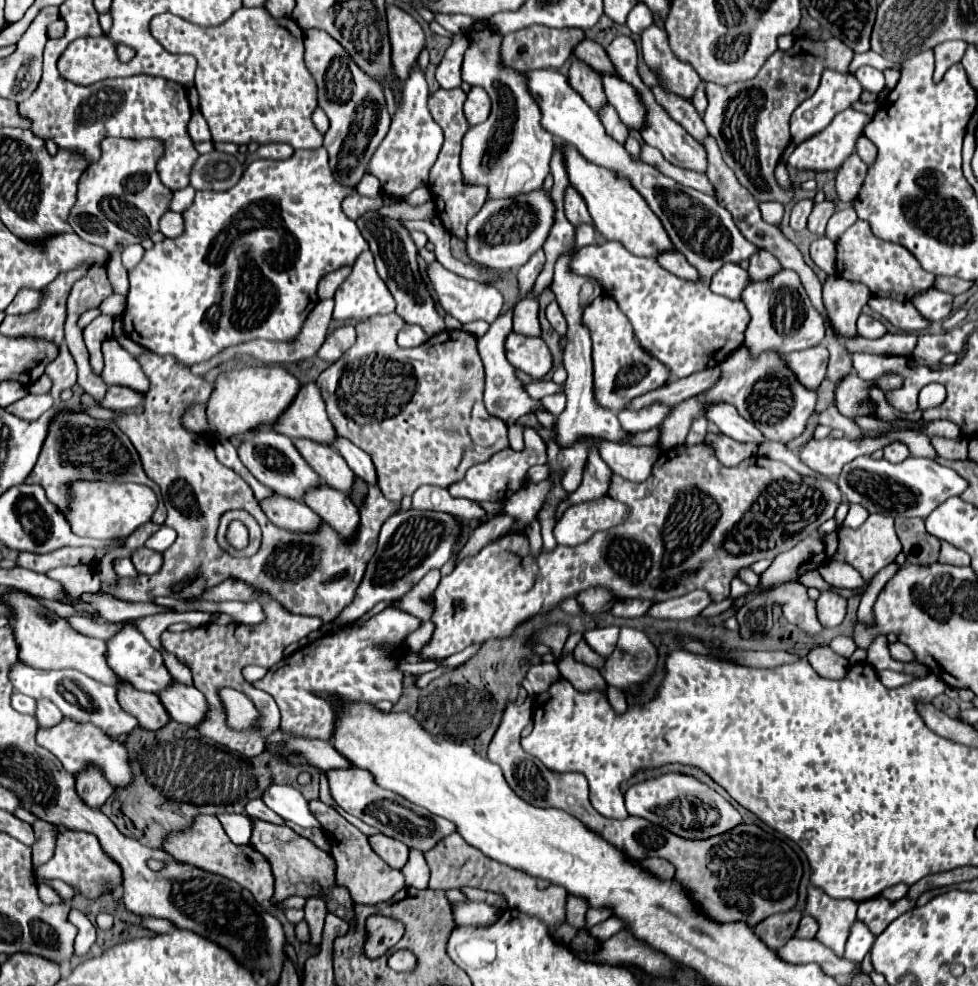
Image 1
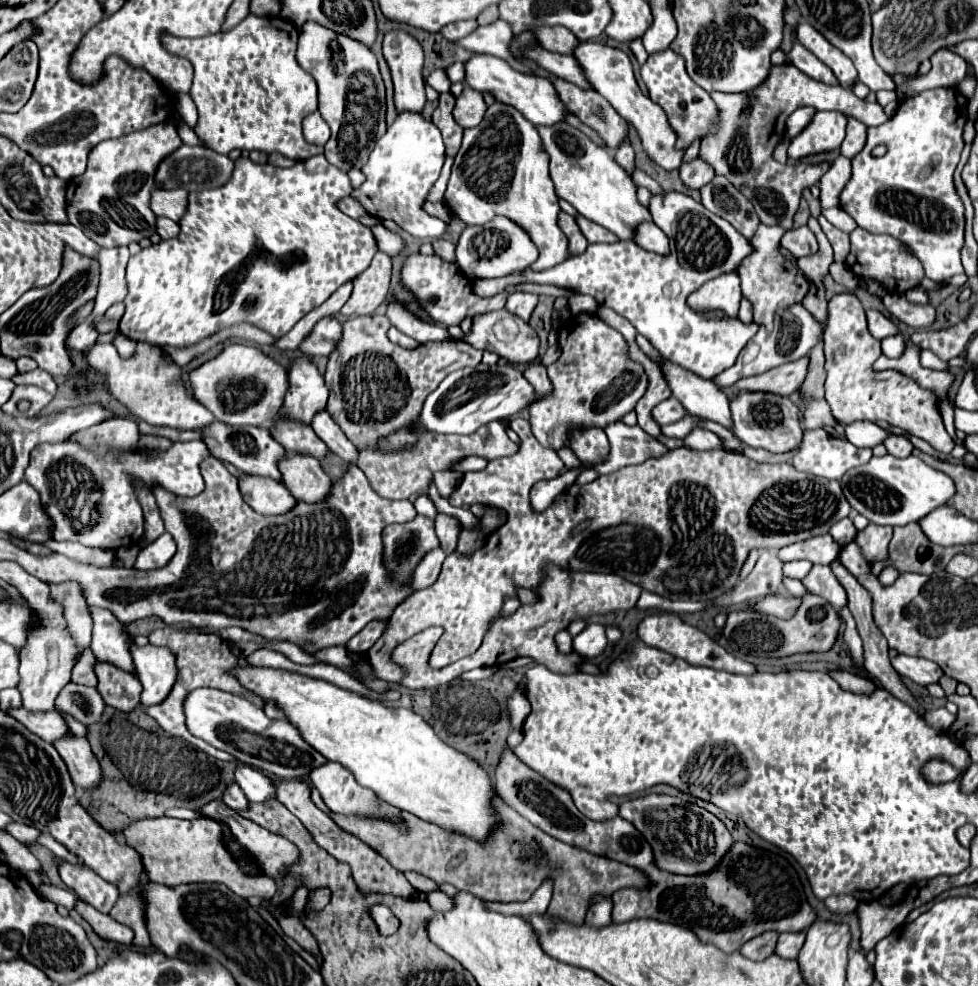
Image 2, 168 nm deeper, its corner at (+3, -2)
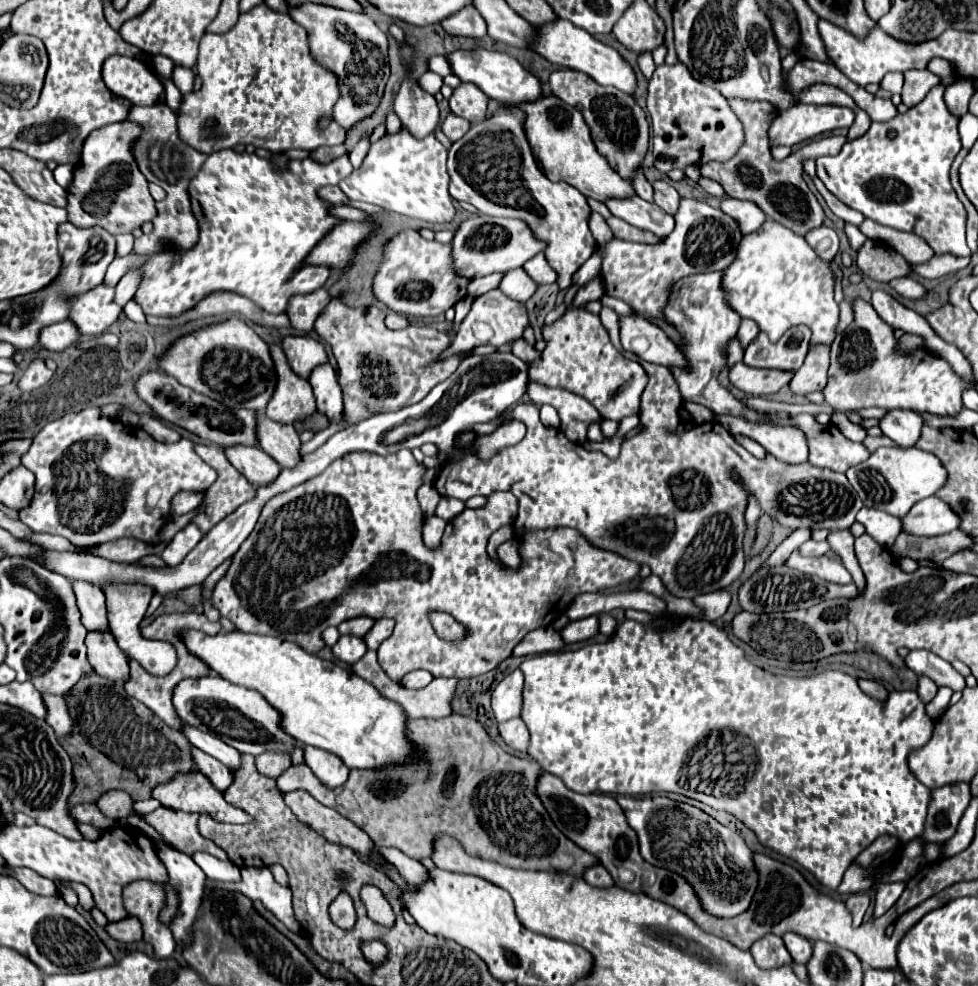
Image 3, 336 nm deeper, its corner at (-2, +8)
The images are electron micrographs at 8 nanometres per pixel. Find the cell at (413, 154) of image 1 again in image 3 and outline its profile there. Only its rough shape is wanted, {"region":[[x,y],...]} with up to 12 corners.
{"region":[[434,133],[372,143],[342,179],[350,201],[448,223],[446,155]]}

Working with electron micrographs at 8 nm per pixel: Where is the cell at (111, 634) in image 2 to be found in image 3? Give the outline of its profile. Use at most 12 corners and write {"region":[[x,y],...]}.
{"region":[[76,579],[82,623],[88,631],[108,631],[104,593],[90,581]]}

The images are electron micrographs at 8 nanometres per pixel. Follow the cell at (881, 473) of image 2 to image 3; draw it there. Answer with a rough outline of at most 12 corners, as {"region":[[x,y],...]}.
{"region":[[882,447],[846,477],[894,517],[944,485],[932,453]]}

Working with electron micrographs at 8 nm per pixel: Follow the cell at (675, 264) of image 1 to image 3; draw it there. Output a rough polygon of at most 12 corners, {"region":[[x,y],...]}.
{"region":[[640,197],[606,199],[614,217],[670,235],[674,217]]}

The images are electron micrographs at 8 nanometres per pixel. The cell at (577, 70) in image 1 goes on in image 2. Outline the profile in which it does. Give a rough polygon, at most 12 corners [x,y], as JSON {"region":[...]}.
{"region":[[563,79],[553,85],[567,109],[611,149],[627,123],[599,93]]}

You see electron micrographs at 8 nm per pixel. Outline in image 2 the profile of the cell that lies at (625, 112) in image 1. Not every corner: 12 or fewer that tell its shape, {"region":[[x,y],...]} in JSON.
{"region":[[543,47],[527,49],[535,59],[581,89],[593,89],[583,67],[571,55],[551,53]]}

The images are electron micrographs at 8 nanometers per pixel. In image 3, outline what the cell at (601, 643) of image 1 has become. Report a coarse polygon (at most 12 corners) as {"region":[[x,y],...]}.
{"region":[[598,617],[570,621],[560,637],[578,643],[598,633]]}

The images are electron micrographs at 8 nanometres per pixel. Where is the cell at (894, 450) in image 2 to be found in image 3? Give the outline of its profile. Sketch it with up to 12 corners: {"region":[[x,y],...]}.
{"region":[[894,409],[878,427],[900,447],[912,447],[920,437],[922,417]]}

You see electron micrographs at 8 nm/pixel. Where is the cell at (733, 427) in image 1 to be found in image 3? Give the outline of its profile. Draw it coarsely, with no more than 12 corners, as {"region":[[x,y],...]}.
{"region":[[642,315],[620,317],[620,343],[640,359],[684,367],[676,343]]}

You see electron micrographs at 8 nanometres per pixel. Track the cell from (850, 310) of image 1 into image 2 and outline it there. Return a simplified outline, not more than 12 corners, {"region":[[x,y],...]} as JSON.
{"region":[[853,291],[827,303],[833,417],[887,421],[951,453],[933,393],[873,371],[881,345]]}

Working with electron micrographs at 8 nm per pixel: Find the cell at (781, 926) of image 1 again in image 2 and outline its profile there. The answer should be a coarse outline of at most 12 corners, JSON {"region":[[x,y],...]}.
{"region":[[777,931],[753,937],[741,947],[747,959],[763,961],[777,945]]}

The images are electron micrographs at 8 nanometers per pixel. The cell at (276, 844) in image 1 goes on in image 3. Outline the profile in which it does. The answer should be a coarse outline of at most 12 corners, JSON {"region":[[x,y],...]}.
{"region":[[178,771],[152,797],[168,809],[246,823],[198,771]]}

